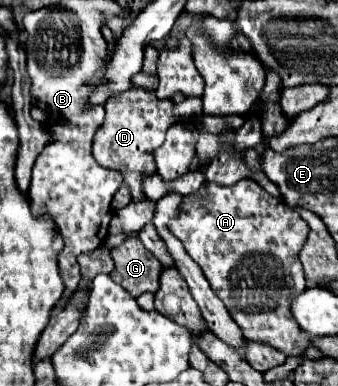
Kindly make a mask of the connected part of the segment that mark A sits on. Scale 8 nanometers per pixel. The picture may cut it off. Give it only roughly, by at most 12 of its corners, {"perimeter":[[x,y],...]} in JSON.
{"perimeter":[[243,178],[183,198],[169,230],[245,338],[309,346],[309,224]]}

